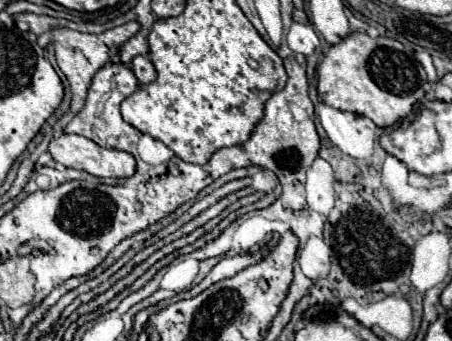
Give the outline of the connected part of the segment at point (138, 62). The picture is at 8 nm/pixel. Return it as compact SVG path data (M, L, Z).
M138 55L132 59L132 71L142 85L148 85L156 79L156 71L154 71L154 67L146 55Z

